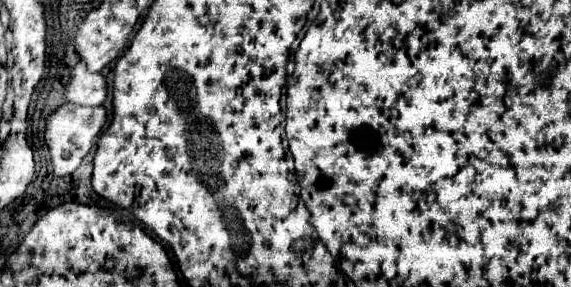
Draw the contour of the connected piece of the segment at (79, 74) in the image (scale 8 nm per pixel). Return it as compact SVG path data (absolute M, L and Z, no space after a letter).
M79 61L71 69L71 79L65 85L65 103L73 105L101 105L107 97L105 77L101 73L89 73L85 63Z

